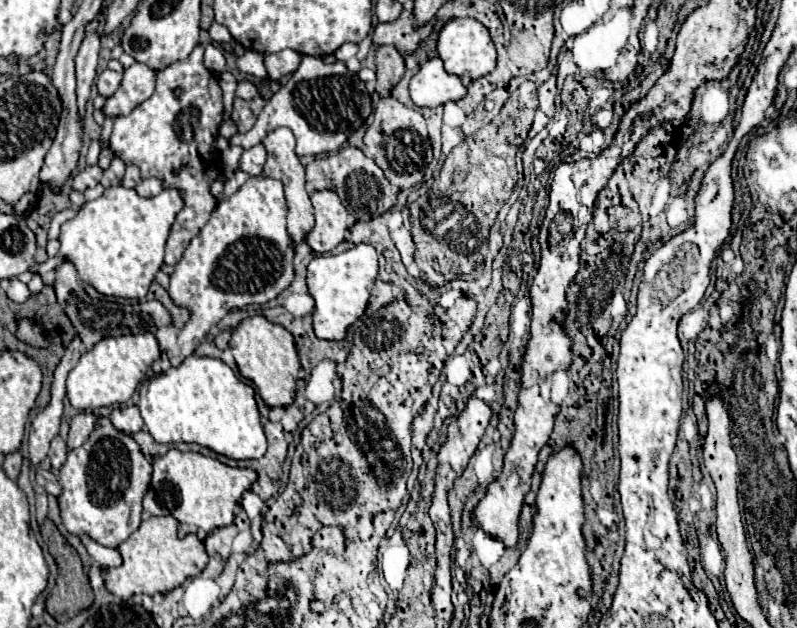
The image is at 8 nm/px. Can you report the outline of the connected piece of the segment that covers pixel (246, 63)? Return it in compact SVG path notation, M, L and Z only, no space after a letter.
M248 50L242 58L238 58L238 68L248 72L248 74L254 74L256 78L266 78L266 68L264 68L264 62L262 62L262 54L256 52L256 50Z

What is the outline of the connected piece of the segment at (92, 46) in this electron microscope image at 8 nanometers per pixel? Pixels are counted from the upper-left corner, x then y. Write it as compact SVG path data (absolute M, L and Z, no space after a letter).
M98 20L86 26L86 36L76 54L76 78L78 78L76 104L78 104L78 116L82 120L86 114L86 102L90 98L90 86L94 84L94 78L96 78L96 64L98 64L98 52L100 52L100 38L96 34L96 28L98 28Z

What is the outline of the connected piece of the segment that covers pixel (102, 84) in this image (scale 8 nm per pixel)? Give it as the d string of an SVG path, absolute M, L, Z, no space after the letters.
M104 70L104 72L98 76L96 86L98 86L98 92L100 92L104 98L110 98L110 96L118 90L120 82L122 82L122 74L118 74L118 72L114 72L114 70Z

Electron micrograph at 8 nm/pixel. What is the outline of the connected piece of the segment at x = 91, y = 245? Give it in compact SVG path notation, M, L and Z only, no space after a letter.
M124 186L106 188L100 198L84 202L78 214L62 224L62 246L58 256L48 260L52 266L50 270L54 270L62 258L70 258L80 280L92 284L98 292L116 298L143 300L162 266L170 226L182 206L184 198L178 188L164 188L152 198L144 198L136 190Z

